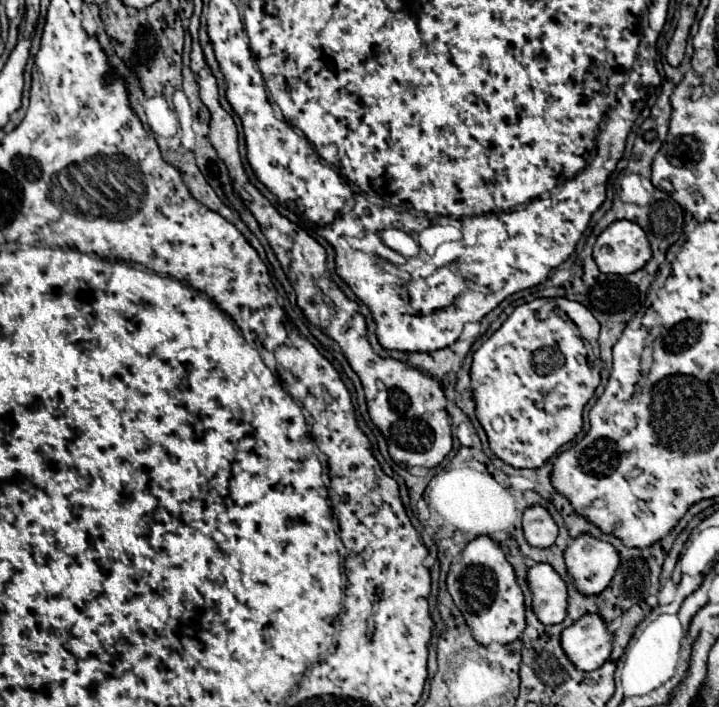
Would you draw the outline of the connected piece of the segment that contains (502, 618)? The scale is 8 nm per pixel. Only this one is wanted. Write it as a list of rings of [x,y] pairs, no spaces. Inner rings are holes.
[[[480,535],[466,545],[462,553],[462,561],[450,567],[446,585],[448,585],[448,593],[452,595],[456,607],[462,611],[478,643],[488,645],[496,641],[506,645],[522,637],[522,631],[526,627],[524,593],[518,585],[514,567],[506,559],[504,549],[492,537]]]

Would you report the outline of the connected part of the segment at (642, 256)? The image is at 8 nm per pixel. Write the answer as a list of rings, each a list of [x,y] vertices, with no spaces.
[[[616,221],[598,235],[594,259],[602,273],[628,275],[652,259],[652,249],[638,223]]]

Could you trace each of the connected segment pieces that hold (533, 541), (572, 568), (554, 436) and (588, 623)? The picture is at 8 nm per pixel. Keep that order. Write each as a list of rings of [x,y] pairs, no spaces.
[[[530,505],[524,511],[522,527],[526,541],[534,547],[550,547],[558,537],[558,527],[548,509],[542,505]]]
[[[582,533],[570,543],[564,559],[578,591],[584,595],[598,595],[604,591],[620,565],[618,551],[608,541],[588,533]]]
[[[556,297],[556,299],[536,299],[530,303],[524,303],[520,307],[514,309],[514,313],[502,323],[502,327],[480,345],[480,349],[474,353],[474,361],[472,361],[472,391],[474,391],[474,399],[476,399],[476,415],[488,435],[490,441],[490,449],[492,453],[502,459],[504,463],[518,467],[518,469],[538,469],[542,467],[562,445],[566,445],[568,441],[572,441],[580,431],[582,431],[582,411],[584,405],[590,401],[590,397],[594,395],[596,387],[600,385],[600,373],[596,367],[596,361],[600,359],[600,349],[598,349],[598,331],[600,331],[600,323],[594,319],[594,315],[580,303],[576,301],[568,301],[564,297]]]
[[[586,613],[562,631],[562,649],[580,671],[598,669],[612,651],[614,635],[600,615]]]

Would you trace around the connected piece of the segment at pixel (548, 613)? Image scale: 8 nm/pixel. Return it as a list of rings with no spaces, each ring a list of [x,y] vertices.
[[[548,563],[528,569],[528,583],[534,593],[532,609],[544,625],[562,623],[568,615],[568,587]]]

